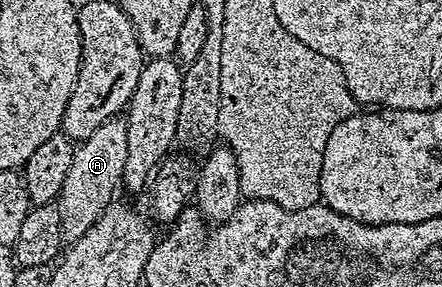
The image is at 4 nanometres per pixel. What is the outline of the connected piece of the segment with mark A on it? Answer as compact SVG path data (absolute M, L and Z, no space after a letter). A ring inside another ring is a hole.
M124 115L112 116L91 138L80 141L73 149L73 161L59 195L61 235L66 241L78 240L106 208L114 203L113 191L119 188L127 166L127 122Z

